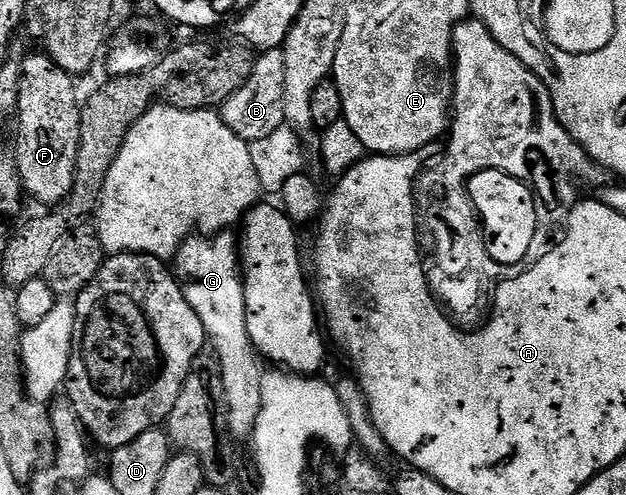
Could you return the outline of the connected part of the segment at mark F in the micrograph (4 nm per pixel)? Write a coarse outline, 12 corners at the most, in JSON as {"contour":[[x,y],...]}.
{"contour":[[45,52],[22,61],[16,163],[25,195],[70,197],[82,104]]}

